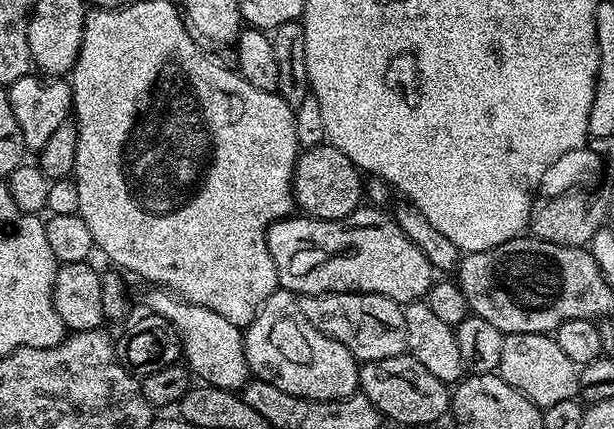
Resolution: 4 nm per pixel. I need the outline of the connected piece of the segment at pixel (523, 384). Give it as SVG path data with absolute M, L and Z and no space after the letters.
M516 333L506 336L500 353L500 365L496 374L512 389L524 393L528 401L545 409L548 405L556 405L560 401L578 399L578 372L576 364L556 345L553 334L547 333Z

